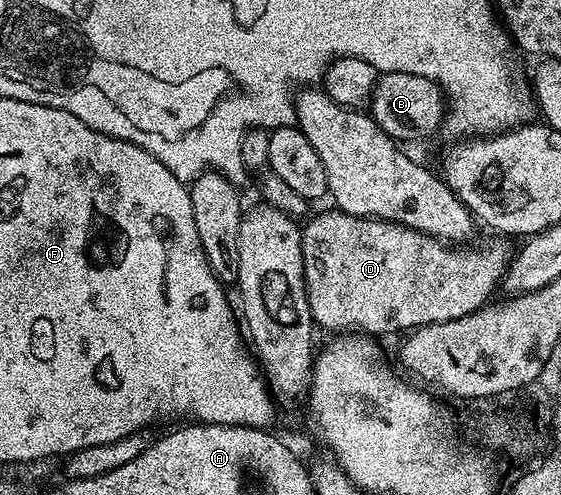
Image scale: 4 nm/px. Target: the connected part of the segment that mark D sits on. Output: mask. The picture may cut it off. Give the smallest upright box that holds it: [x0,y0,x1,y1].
[302,211,512,337]

